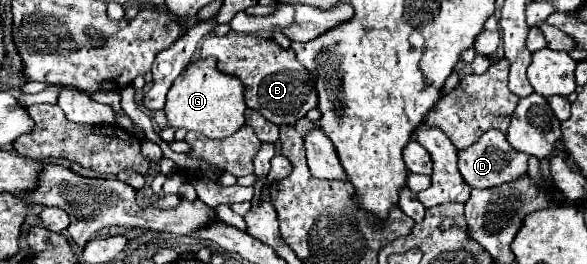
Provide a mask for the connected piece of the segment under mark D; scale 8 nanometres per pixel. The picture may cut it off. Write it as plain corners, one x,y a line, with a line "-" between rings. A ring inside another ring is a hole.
488,130
472,146
458,150
458,170
470,188
486,190
486,188
494,188
494,186
500,186
506,182
514,182
516,178
526,176
528,174
528,154
514,150
508,144
504,132

